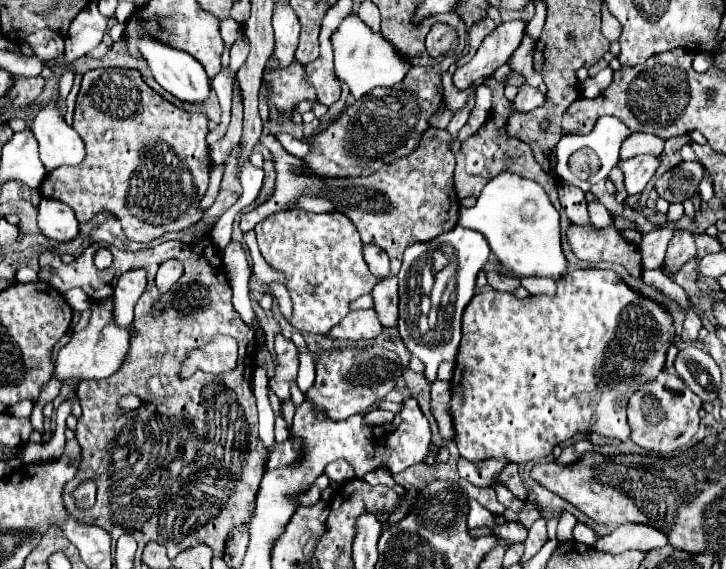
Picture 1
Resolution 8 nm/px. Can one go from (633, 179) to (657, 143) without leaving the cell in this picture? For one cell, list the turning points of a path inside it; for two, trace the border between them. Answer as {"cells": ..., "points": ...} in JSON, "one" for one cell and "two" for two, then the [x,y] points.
{"cells":"two","points":[[620,159],[625,161],[634,158],[635,156],[645,154],[660,156]]}

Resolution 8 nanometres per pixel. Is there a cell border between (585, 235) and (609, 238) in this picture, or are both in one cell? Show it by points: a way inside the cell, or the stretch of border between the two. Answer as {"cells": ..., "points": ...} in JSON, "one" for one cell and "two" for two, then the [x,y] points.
{"cells":"one","points":[[598,241]]}

